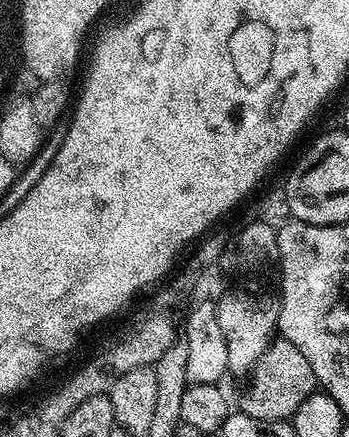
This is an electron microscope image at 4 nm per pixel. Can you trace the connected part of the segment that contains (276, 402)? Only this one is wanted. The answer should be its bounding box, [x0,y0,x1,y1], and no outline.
[239,338,317,421]

